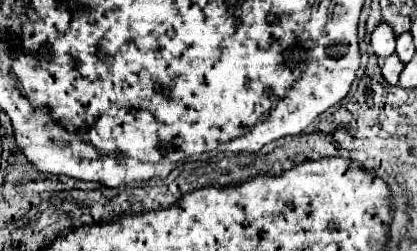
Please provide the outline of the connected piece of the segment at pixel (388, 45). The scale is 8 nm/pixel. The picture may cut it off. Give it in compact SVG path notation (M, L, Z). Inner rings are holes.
M379 23L371 35L373 51L379 59L385 59L395 53L395 33L389 23Z

